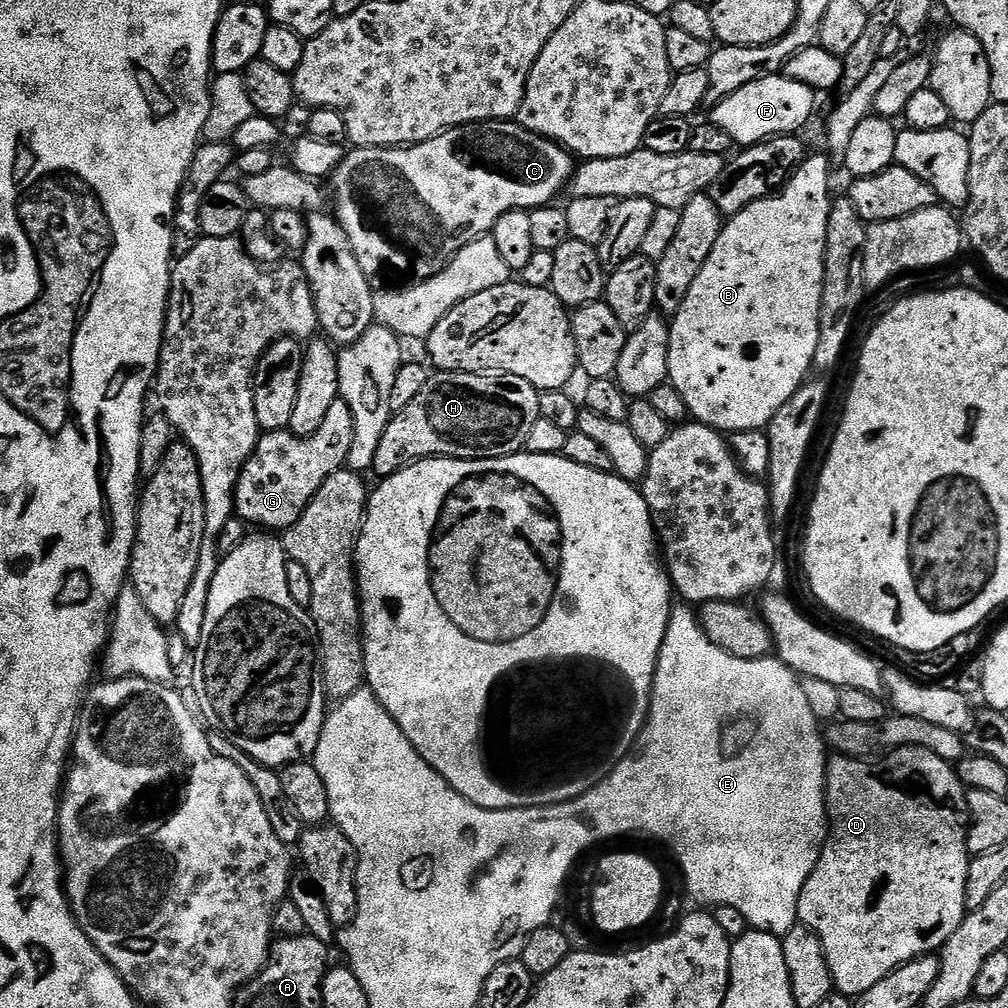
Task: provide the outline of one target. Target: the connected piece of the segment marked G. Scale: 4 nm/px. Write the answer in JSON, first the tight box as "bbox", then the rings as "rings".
{"bbox":[234,399,354,530],"rings":[[[342,399],[336,400],[334,406],[326,413],[322,426],[314,430],[309,436],[296,436],[287,430],[283,432],[264,432],[259,442],[254,446],[246,466],[236,483],[236,495],[234,497],[234,512],[239,519],[249,526],[255,526],[260,530],[286,530],[302,518],[306,506],[318,494],[322,482],[330,478],[330,474],[341,471],[348,463],[350,445],[354,443],[354,414],[350,414],[350,406]]]}

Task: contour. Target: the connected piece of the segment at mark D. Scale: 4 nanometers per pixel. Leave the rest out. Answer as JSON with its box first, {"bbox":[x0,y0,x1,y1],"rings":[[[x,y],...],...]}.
{"bbox":[798,748,970,998],"rings":[[[897,748],[879,762],[833,755],[826,764],[824,790],[830,825],[828,839],[824,842],[824,849],[820,851],[818,866],[814,866],[810,878],[806,878],[806,886],[802,886],[802,894],[798,898],[798,920],[810,930],[814,930],[814,934],[818,934],[822,950],[826,950],[826,962],[830,966],[833,989],[839,995],[855,998],[870,990],[870,986],[878,986],[878,982],[885,980],[901,964],[909,964],[919,956],[939,953],[950,934],[954,934],[962,926],[966,915],[966,874],[970,859],[968,797],[957,769],[949,761],[938,758],[938,754],[930,754],[930,750],[925,748]]]}

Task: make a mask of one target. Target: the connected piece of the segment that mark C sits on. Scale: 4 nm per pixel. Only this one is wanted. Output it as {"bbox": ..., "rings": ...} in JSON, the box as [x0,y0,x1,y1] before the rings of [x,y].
{"bbox":[330,120,578,290],"rings":[[[488,120],[485,124],[464,124],[461,128],[451,128],[426,142],[410,144],[403,148],[357,148],[345,151],[344,161],[340,163],[330,177],[332,192],[336,195],[334,215],[337,223],[346,234],[350,246],[354,250],[354,258],[358,258],[358,266],[373,285],[384,290],[403,290],[413,284],[421,284],[423,280],[434,278],[452,258],[470,242],[481,240],[489,235],[492,227],[502,218],[502,214],[512,212],[516,208],[531,210],[542,208],[553,203],[552,200],[560,191],[569,187],[570,181],[578,167],[571,152],[561,144],[555,144],[550,138],[540,136],[536,132],[526,130],[518,122],[512,120]]]}

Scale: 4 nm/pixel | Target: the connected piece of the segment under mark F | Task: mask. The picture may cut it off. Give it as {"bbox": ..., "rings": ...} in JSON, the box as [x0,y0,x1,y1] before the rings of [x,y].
{"bbox":[711,74,817,146],"rings":[[[777,74],[767,76],[758,82],[750,82],[750,86],[742,86],[730,98],[720,100],[718,106],[711,109],[711,123],[722,126],[726,134],[730,134],[733,145],[747,146],[760,144],[773,136],[786,136],[799,133],[800,127],[812,116],[816,108],[817,93],[802,82],[794,82],[788,76]]]}

